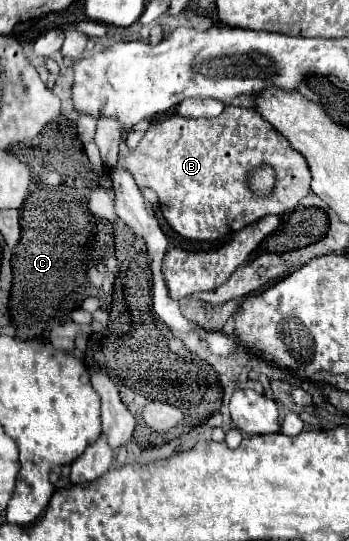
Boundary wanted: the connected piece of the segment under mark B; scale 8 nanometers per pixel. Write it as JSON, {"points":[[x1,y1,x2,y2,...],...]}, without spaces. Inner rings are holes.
{"points":[[228,105,214,119,186,119,180,115,172,115,160,123,152,123,134,149,124,151,122,145,116,167,126,169,134,177,138,187,148,187,156,191,160,197,162,215,170,223,170,227,182,237,194,241,222,239,224,235,234,233,264,215,282,215,293,211,300,199,310,193,310,169,306,165,306,159,298,151,294,151,286,137,282,137,254,109,242,109,232,105],[262,163,272,165,278,177,276,189,268,199,258,199,246,189,246,173]]}

